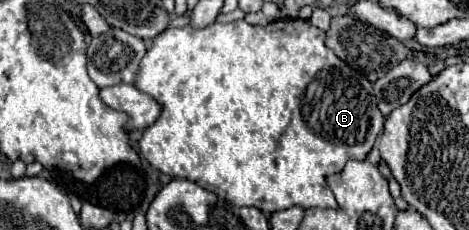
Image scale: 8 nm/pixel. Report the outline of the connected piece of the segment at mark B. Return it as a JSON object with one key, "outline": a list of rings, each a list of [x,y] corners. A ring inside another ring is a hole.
{"outline":[[[240,19],[240,21],[232,21],[232,23],[212,23],[202,29],[192,29],[192,27],[166,29],[164,33],[160,33],[154,39],[152,47],[144,55],[144,59],[140,63],[140,73],[138,73],[138,79],[134,85],[140,91],[156,97],[156,101],[160,101],[164,107],[158,121],[154,125],[150,125],[148,129],[144,129],[144,135],[140,139],[140,151],[152,167],[156,167],[158,171],[162,171],[166,175],[194,181],[200,187],[204,187],[206,191],[212,191],[218,197],[224,197],[226,201],[230,201],[234,205],[256,207],[264,213],[274,213],[280,209],[288,209],[292,205],[300,205],[304,209],[308,209],[308,207],[336,209],[338,203],[336,203],[334,193],[328,187],[326,179],[334,173],[340,173],[348,159],[358,159],[358,161],[366,159],[386,121],[386,117],[380,113],[380,109],[376,105],[376,97],[372,93],[372,83],[364,75],[360,75],[358,71],[348,67],[342,59],[338,59],[332,53],[332,49],[328,49],[324,45],[324,31],[320,31],[318,27],[310,25],[304,19],[278,19],[268,25],[250,25],[244,19]]]}

